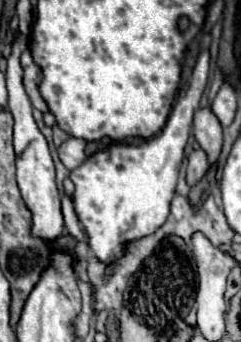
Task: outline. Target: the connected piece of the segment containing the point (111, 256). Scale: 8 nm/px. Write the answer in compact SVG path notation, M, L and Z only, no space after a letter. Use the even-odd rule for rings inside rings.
M204 49L198 55L188 91L172 107L172 113L164 129L148 141L136 145L112 145L80 167L70 171L74 183L74 211L88 237L88 247L100 263L106 265L106 273L112 275L118 261L128 253L128 247L142 237L154 235L168 219L168 207L174 199L178 169L184 159L184 147L192 131L192 113L196 113L202 93L206 89L210 71L210 51Z

